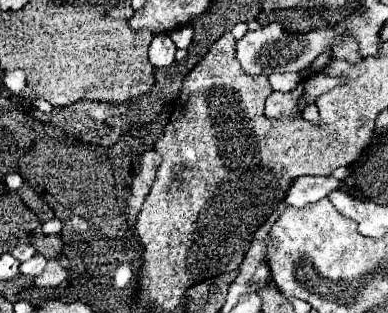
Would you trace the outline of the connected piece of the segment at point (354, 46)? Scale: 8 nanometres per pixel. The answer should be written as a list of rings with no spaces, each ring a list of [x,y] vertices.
[[[348,37],[348,39],[344,39],[344,41],[338,41],[332,51],[334,51],[334,53],[332,53],[334,59],[346,59],[350,65],[356,65],[356,63],[364,61],[364,57],[360,55],[358,41],[352,39],[352,37]]]

